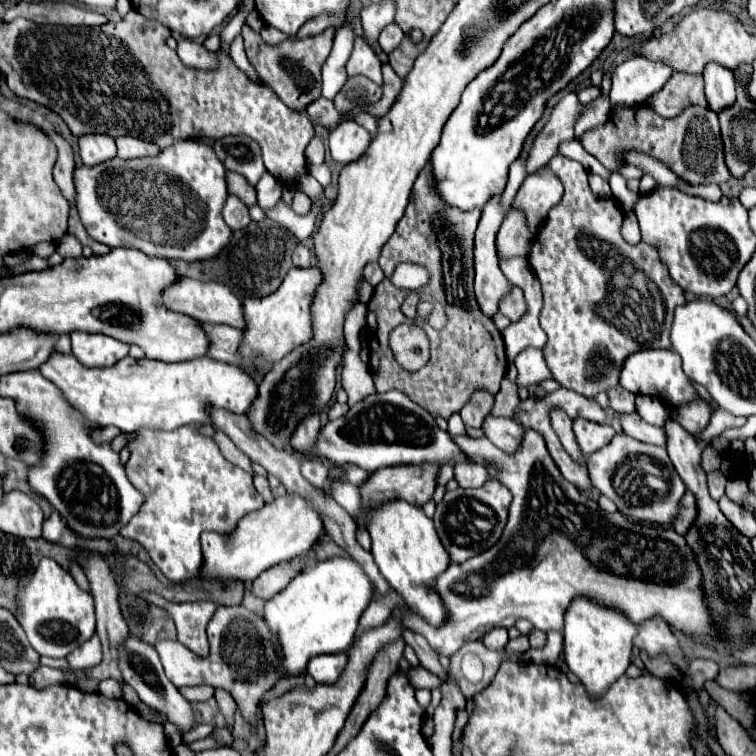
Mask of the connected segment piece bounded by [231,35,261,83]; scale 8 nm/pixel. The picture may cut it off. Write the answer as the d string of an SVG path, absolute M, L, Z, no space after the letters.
M241 35L233 41L233 45L231 45L231 59L233 59L233 63L243 71L243 73L247 73L249 75L249 79L251 81L257 81L257 83L261 83L261 79L259 79L259 75L257 75L257 71L251 67L251 63L249 63L249 59L247 59L247 55L245 55L245 49L243 49L243 39L241 39Z

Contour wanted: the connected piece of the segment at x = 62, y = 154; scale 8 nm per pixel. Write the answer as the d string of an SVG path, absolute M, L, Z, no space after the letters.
M41 129L57 147L57 163L53 169L53 179L59 185L61 193L65 195L65 199L69 199L71 203L75 203L75 191L73 191L73 169L75 169L75 161L73 161L73 151L71 145L57 133L51 131L47 133L45 129Z

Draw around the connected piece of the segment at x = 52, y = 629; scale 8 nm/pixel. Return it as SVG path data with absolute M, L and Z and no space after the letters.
M41 559L29 583L17 591L17 621L39 655L67 657L95 633L93 597L79 589L75 579L53 559Z

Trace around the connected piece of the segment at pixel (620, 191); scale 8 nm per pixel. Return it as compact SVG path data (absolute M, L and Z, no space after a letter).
M611 173L609 175L609 187L611 187L611 191L613 191L613 197L623 205L623 211L625 213L631 213L631 207L633 207L633 203L637 201L637 193L631 193L629 189L627 189L627 181L623 179L623 175L619 175L619 173Z

